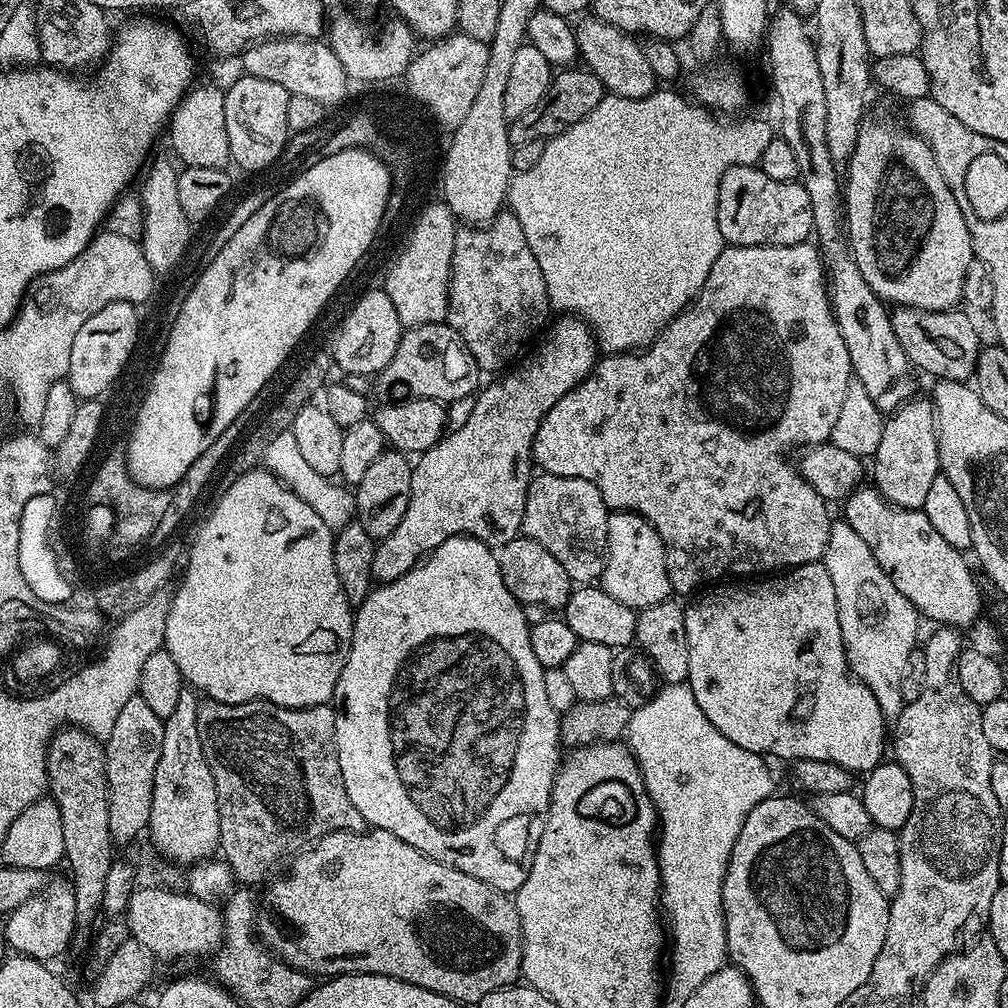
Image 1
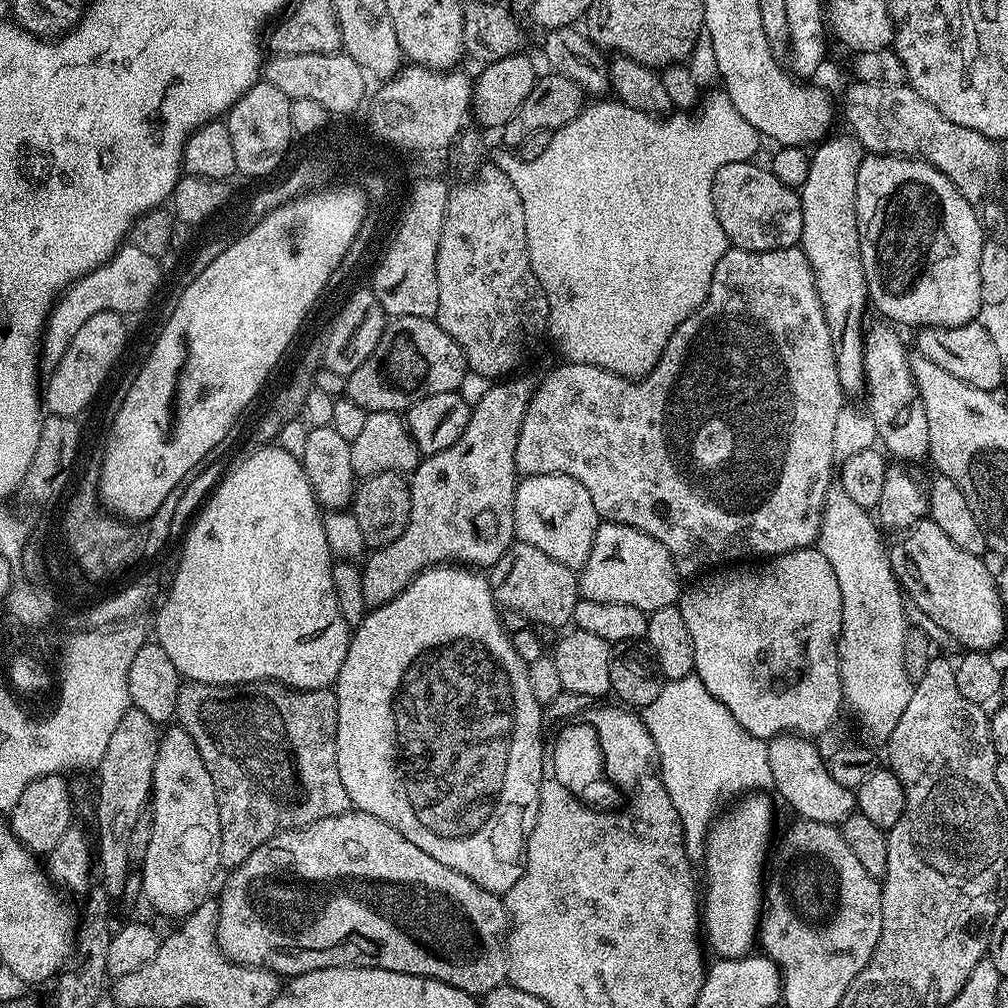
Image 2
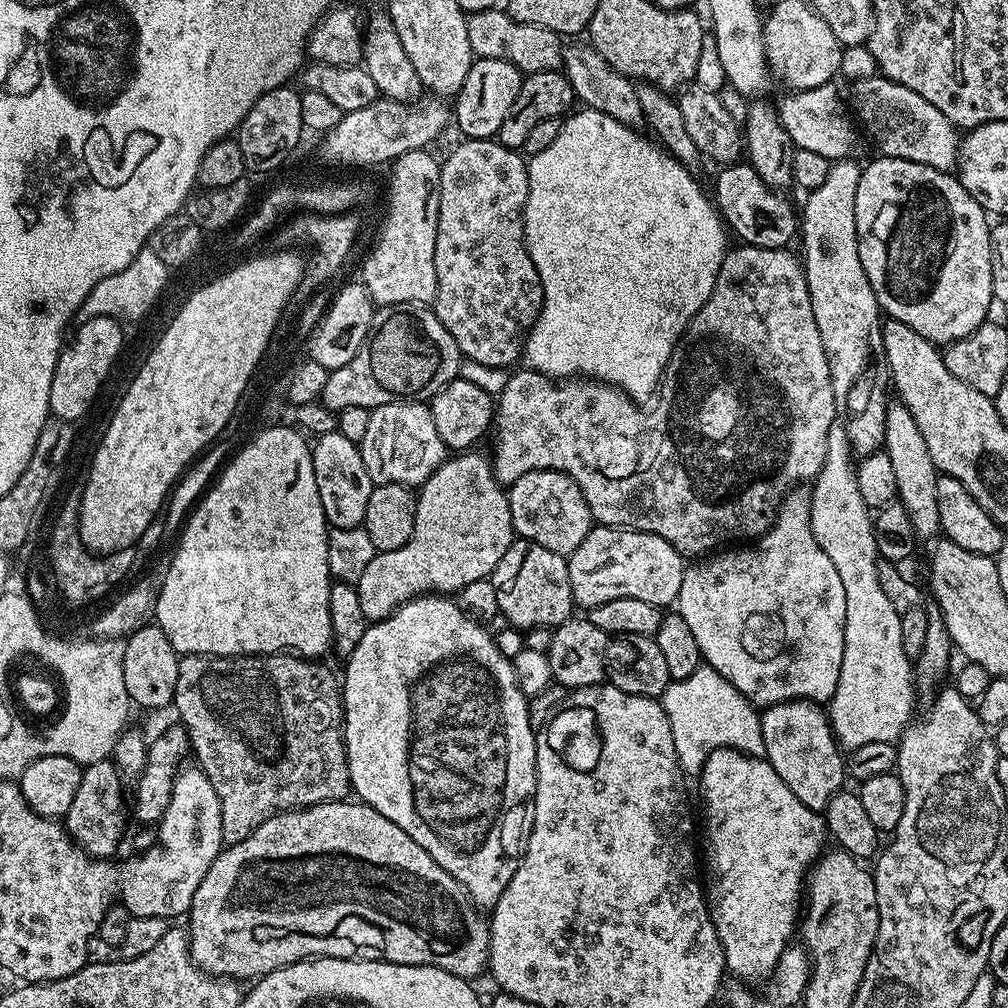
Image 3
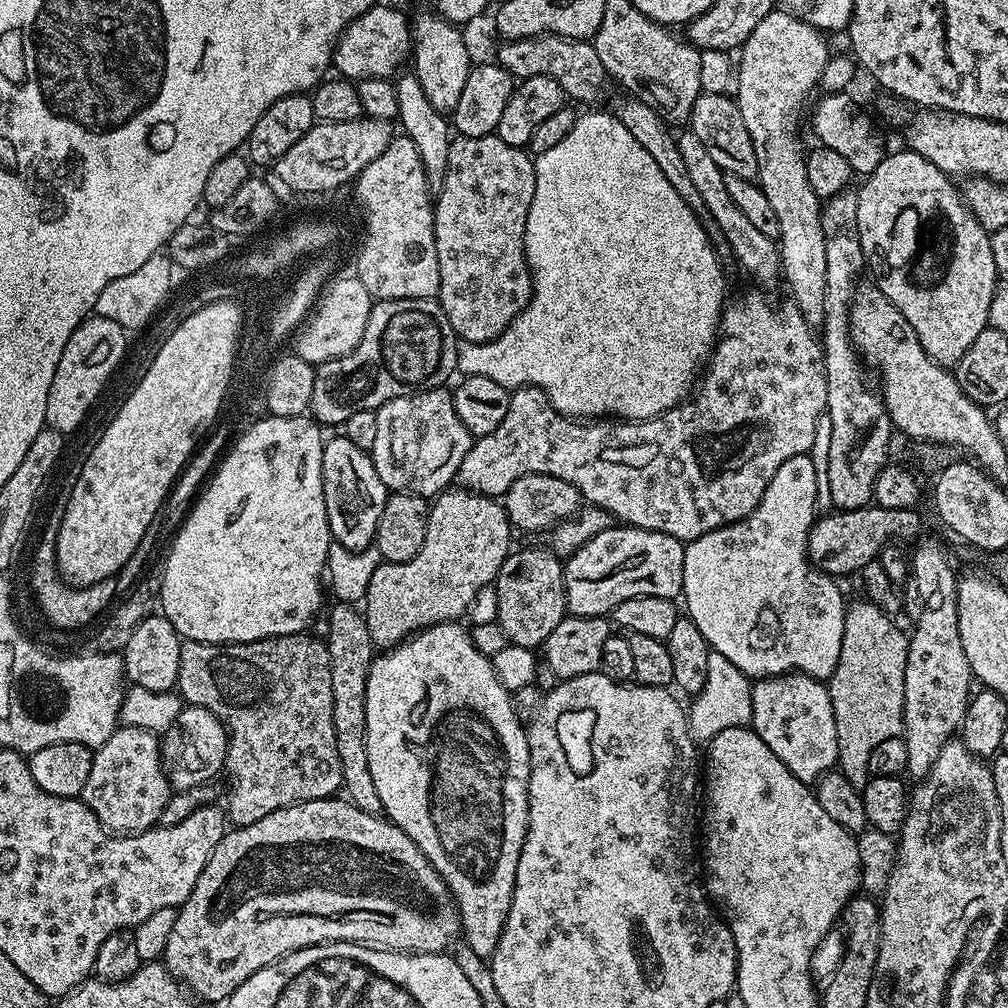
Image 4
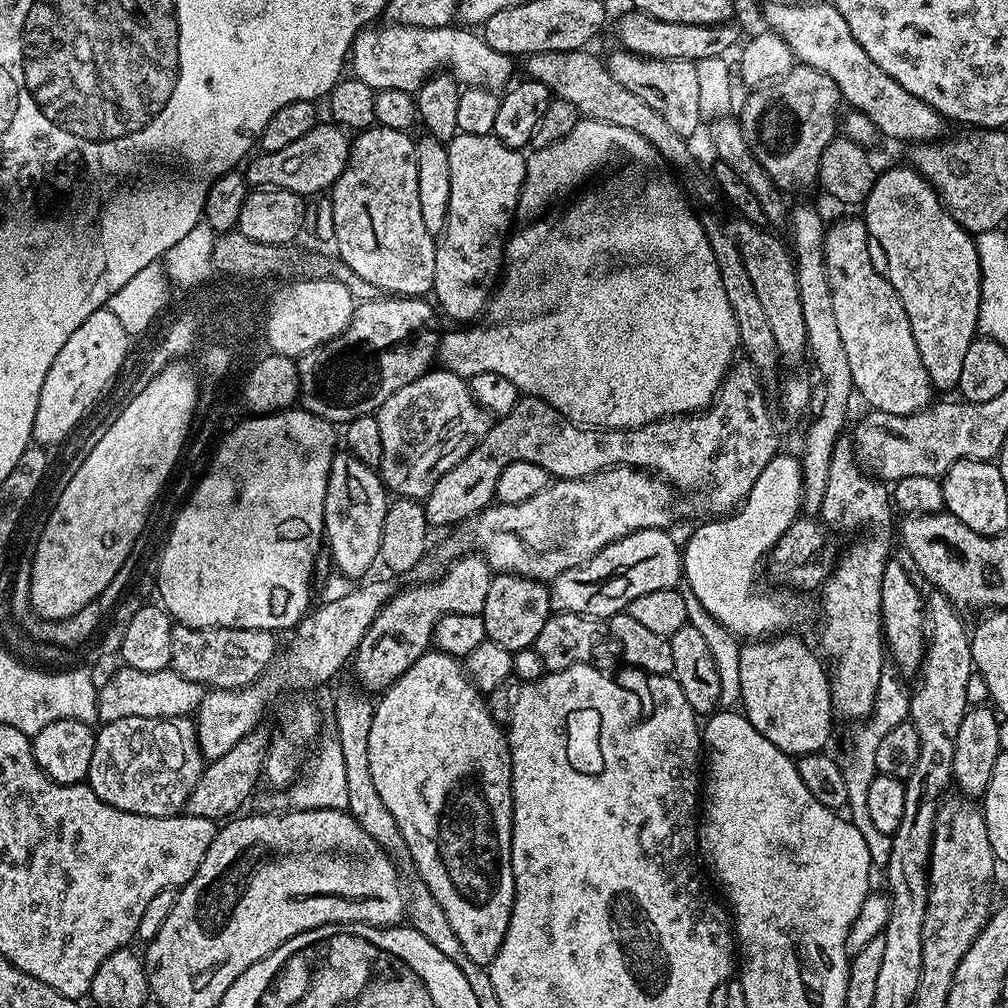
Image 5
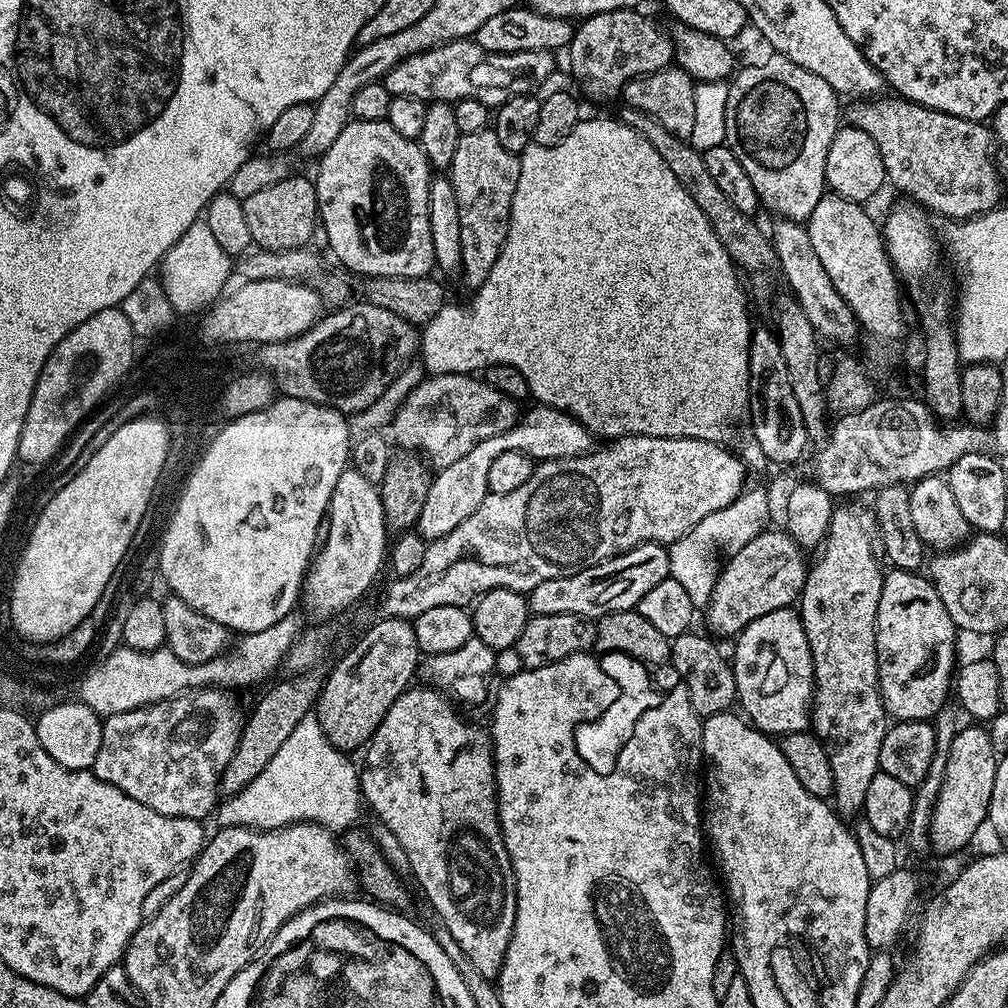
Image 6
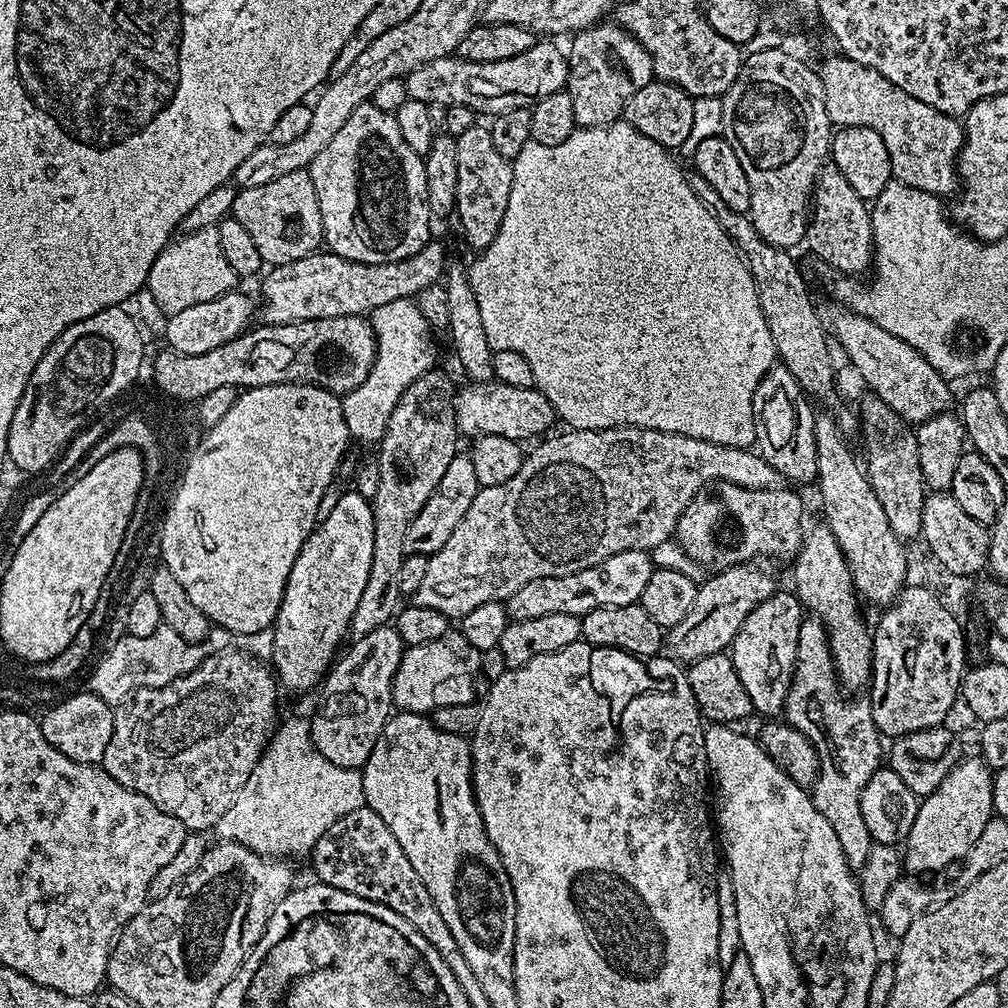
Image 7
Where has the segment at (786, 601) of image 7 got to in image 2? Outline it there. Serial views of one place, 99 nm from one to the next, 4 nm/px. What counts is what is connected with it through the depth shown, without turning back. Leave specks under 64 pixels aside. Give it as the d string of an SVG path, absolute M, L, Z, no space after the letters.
M795 734L774 736L767 741L772 788L796 811L795 815L799 819L807 820L810 824L843 825L844 821L849 820L857 811L855 791L846 786L838 786L838 782L834 782L827 768L825 757L823 755L820 757L819 750L811 743L815 744L811 739Z

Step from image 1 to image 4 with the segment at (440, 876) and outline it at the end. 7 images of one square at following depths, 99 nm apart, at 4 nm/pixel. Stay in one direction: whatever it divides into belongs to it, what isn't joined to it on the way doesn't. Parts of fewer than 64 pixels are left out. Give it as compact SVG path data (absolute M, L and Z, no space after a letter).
M344 798L304 800L300 804L274 810L266 814L266 818L258 818L258 822L241 824L225 831L218 846L214 846L202 874L198 874L198 882L194 890L190 890L190 898L186 898L186 902L180 905L176 913L174 931L170 933L170 942L166 942L162 963L193 997L201 996L204 1000L224 1002L234 990L238 990L238 986L242 986L242 982L246 982L246 978L250 978L250 974L258 974L258 970L270 966L286 954L315 944L329 944L341 940L351 944L367 944L370 948L387 948L389 952L444 954L457 943L461 932L460 912L452 900L446 882L442 882L432 863L422 854L422 850L418 850L418 846L397 824L383 815L366 814Z

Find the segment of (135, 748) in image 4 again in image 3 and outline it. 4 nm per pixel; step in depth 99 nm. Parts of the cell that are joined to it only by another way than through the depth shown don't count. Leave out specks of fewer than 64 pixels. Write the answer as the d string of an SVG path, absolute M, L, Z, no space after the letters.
M111 759L87 765L81 771L78 794L74 794L74 802L70 802L66 827L81 850L93 858L115 857L120 844L120 835L124 832L124 792L120 783L122 777Z

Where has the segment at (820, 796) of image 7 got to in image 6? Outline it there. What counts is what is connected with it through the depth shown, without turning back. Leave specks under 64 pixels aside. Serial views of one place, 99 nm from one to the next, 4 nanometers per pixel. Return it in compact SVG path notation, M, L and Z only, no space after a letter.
M848 502L837 503L832 509L832 521L818 552L820 557L817 558L816 565L813 563L809 567L808 577L804 579L798 611L802 626L806 630L806 642L810 646L814 666L810 728L820 739L830 758L830 770L834 770L832 796L835 811L845 817L852 815L855 817L863 809L870 781L880 771L878 750L882 750L882 738L886 734L890 720L884 710L884 700L880 696L876 653L878 598L882 598L884 581L884 572L882 567L880 568L881 557L878 555L876 513L867 503L844 503Z

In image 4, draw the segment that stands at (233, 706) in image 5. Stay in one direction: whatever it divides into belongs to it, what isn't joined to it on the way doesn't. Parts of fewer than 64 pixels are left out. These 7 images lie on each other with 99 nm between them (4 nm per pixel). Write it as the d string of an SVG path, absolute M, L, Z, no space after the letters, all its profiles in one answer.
M181 707L178 718L162 736L162 756L168 763L166 775L169 785L176 790L215 781L215 776L224 772L227 753L228 729L215 714L205 708Z

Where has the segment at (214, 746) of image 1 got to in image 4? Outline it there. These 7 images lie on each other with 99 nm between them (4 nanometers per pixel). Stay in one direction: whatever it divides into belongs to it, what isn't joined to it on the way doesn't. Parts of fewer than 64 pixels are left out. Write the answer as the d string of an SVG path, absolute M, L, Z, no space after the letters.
M295 632L289 636L275 636L269 640L245 644L207 644L193 640L184 640L181 643L176 688L183 703L193 708L210 710L228 729L228 753L224 758L224 772L226 777L228 776L226 812L233 825L258 822L258 818L266 818L266 814L279 808L300 804L304 800L326 800L335 797L341 791L344 779L342 762L338 762L338 742L334 742L334 690L330 690L330 654L327 643L321 637L319 640L316 636L308 635L304 632Z

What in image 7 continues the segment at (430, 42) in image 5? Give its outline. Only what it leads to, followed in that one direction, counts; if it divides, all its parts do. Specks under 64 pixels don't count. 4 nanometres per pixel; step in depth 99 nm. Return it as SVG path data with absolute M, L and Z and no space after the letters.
M538 42L530 46L522 54L514 54L514 58L502 58L502 62L474 62L473 60L461 60L459 56L453 54L446 58L438 58L434 62L426 62L426 66L418 66L404 80L404 85L408 91L409 100L426 102L429 106L470 106L477 114L489 112L495 114L506 110L518 110L519 108L531 108L542 98L555 92L565 91L568 82L568 58L563 51L559 52L555 48L555 43Z

